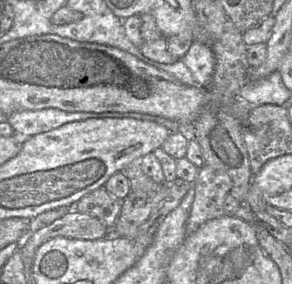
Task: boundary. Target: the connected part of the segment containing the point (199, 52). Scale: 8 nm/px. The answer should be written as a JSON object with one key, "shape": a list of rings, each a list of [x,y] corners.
{"shape":[[[195,41],[181,60],[191,71],[198,86],[211,86],[215,56],[206,43]]]}

